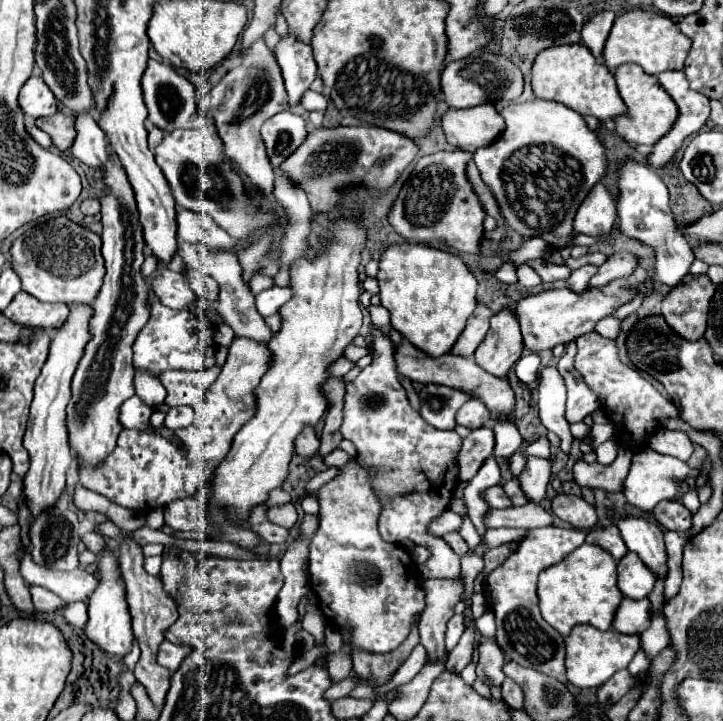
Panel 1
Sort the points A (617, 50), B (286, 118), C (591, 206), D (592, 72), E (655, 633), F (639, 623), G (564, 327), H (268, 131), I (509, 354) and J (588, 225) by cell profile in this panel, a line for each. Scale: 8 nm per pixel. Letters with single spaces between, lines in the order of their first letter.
A
B H
C J
D
E
F
G
I

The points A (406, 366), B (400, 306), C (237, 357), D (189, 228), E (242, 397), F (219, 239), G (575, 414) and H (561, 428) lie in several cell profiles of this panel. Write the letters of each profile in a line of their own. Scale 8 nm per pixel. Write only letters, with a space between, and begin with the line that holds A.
A
B
C E
D F
G
H

